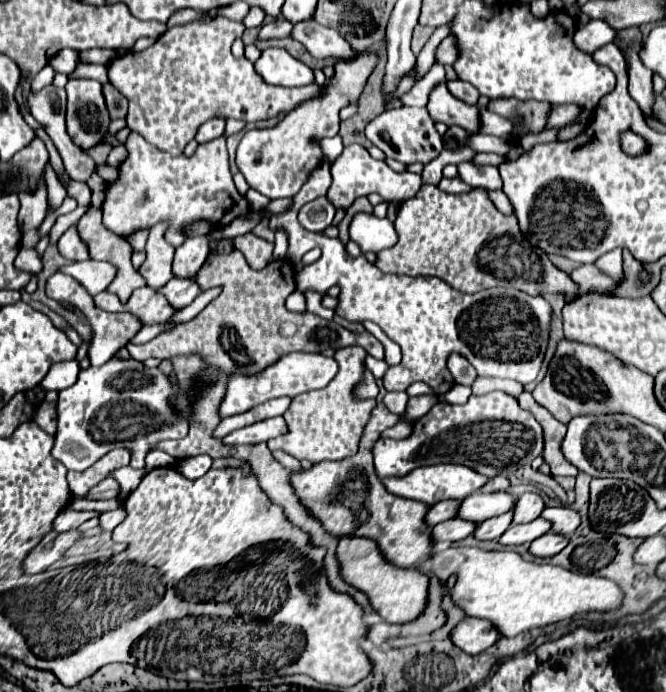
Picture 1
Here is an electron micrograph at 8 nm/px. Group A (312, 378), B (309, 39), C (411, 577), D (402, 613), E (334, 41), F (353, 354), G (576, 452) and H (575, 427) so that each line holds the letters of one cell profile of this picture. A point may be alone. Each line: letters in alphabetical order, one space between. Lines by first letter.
A
B E
C D
F
G H

